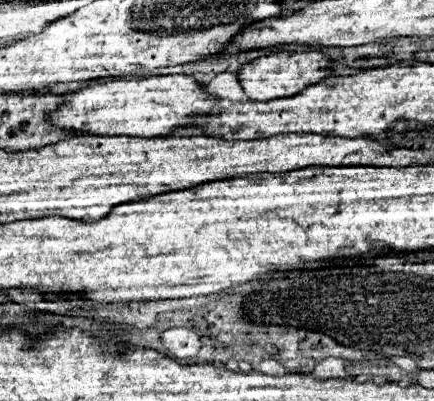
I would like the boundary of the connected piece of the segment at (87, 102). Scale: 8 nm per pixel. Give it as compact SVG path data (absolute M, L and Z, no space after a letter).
M149 76L149 78L115 78L115 80L103 80L89 84L85 88L79 88L75 92L67 92L61 96L63 102L57 106L55 112L47 114L47 122L55 124L57 128L63 128L67 132L83 132L83 134L105 134L105 136L167 136L171 130L185 126L187 116L191 114L205 114L213 112L215 100L203 92L199 82L195 82L191 76Z

